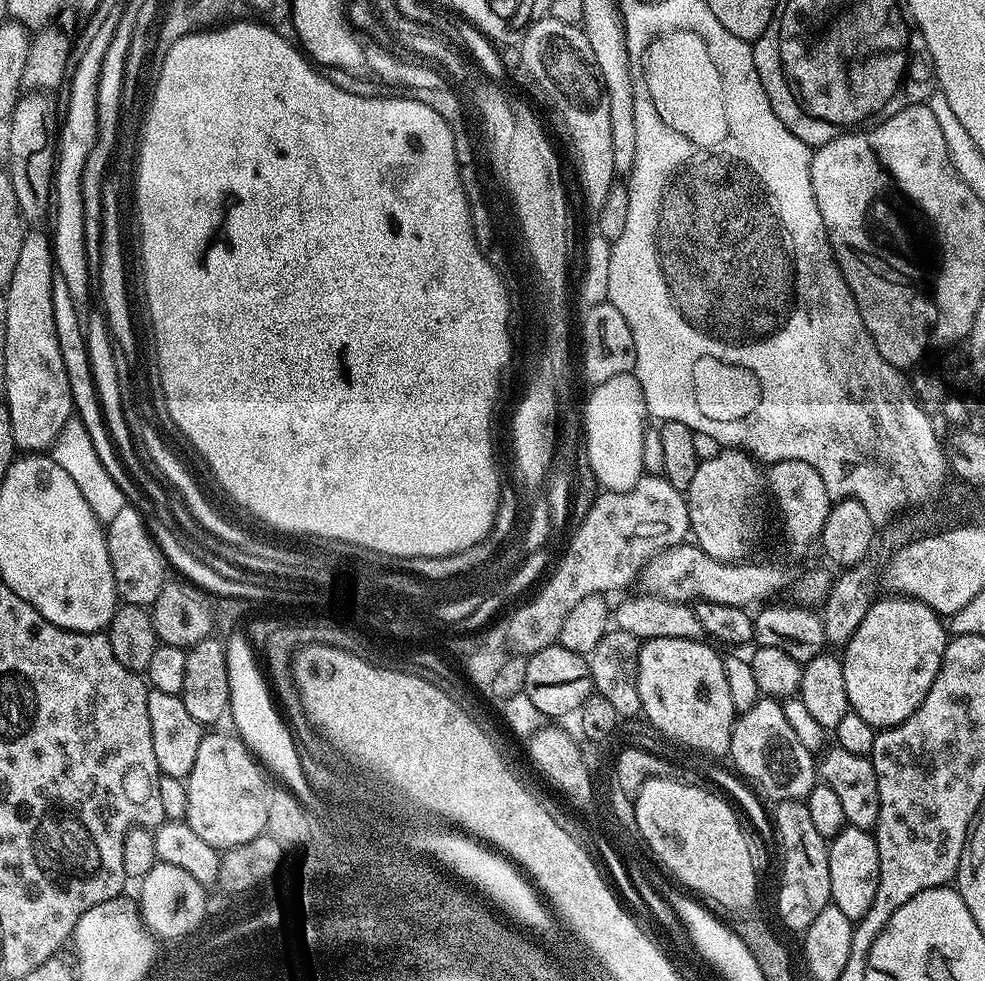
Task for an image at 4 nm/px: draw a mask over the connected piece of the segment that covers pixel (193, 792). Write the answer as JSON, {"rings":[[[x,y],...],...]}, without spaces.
{"rings":[[[220,730],[209,731],[202,738],[198,758],[194,758],[194,770],[186,777],[184,820],[206,846],[227,850],[265,835],[270,786],[264,782],[265,773],[254,753],[240,737],[231,731],[216,731]]]}

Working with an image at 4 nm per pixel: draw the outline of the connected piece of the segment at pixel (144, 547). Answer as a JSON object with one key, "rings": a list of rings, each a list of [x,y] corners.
{"rings":[[[126,506],[106,526],[106,546],[110,554],[110,566],[114,570],[117,597],[125,604],[136,604],[148,608],[158,598],[164,581],[169,579],[170,568],[156,544],[156,539],[148,533],[148,525],[139,511]]]}

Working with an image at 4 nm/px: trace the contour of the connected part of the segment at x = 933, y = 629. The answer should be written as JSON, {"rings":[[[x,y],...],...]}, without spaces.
{"rings":[[[899,594],[887,598],[870,606],[842,652],[851,711],[862,714],[877,730],[893,728],[918,710],[942,666],[950,639],[945,621],[930,606]]]}

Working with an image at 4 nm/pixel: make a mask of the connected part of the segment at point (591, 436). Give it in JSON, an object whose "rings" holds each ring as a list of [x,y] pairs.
{"rings":[[[632,373],[618,374],[614,378],[606,378],[606,382],[595,385],[588,396],[588,405],[584,408],[584,432],[588,435],[588,464],[596,475],[596,480],[601,489],[609,492],[625,492],[634,487],[645,475],[642,462],[642,442],[646,427],[646,409],[644,394],[638,378]]]}

